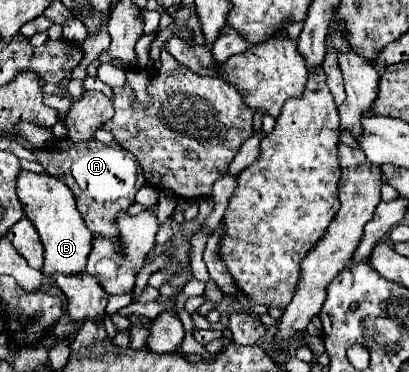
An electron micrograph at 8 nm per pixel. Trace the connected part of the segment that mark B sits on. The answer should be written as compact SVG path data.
M23 170L17 176L17 196L23 206L25 216L35 224L41 242L45 246L45 274L53 272L63 272L63 274L77 274L85 270L87 256L91 252L91 240L93 236L89 234L77 204L73 192L63 184L63 180L51 176L51 174L35 174L29 170Z

